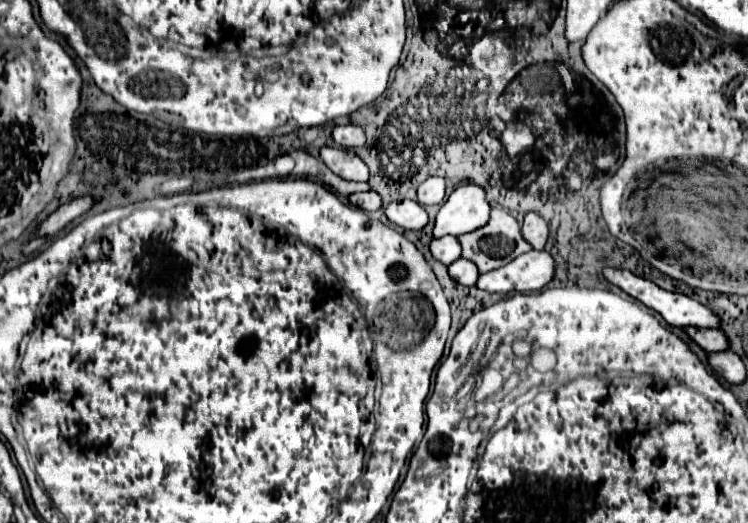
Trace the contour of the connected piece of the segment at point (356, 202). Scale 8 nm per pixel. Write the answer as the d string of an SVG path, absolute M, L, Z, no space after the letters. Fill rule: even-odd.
M368 191L368 193L354 193L348 197L350 203L354 207L360 207L364 211L378 211L382 207L380 195L376 195L376 191Z

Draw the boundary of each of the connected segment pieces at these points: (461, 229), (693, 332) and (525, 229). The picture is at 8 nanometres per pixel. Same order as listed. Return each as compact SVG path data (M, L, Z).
M466 183L452 191L448 201L440 207L434 237L444 235L464 235L484 227L490 219L490 205L486 201L486 191L480 185Z
M686 327L684 331L690 335L690 339L694 339L708 353L720 353L720 351L728 349L728 337L724 335L722 329L696 329L696 327Z
M526 213L522 223L522 235L534 249L544 249L548 239L548 225L538 213Z

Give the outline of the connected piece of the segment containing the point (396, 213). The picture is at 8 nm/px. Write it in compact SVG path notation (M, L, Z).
M406 201L406 203L390 203L386 207L386 215L392 223L400 225L402 229L424 229L428 223L428 213L424 207L416 201Z

